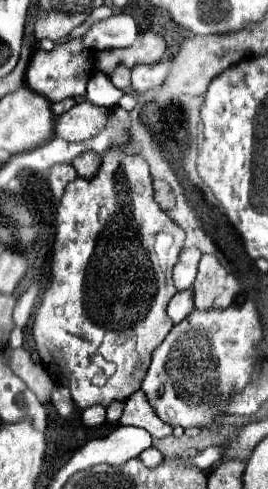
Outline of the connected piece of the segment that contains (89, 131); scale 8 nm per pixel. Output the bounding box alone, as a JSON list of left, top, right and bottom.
[53,102,107,142]

